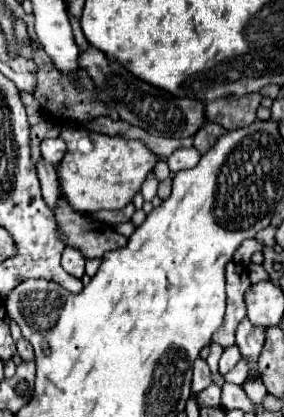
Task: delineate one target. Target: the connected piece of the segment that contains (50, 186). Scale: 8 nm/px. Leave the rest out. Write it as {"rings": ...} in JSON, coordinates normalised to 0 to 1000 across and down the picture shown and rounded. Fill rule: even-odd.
{"rings":[[[141,379],[127,408],[134,408],[141,451],[148,451],[148,475],[176,504],[197,504],[197,489],[211,475],[211,441],[204,441],[197,403],[176,388],[148,388],[148,379]]]}

